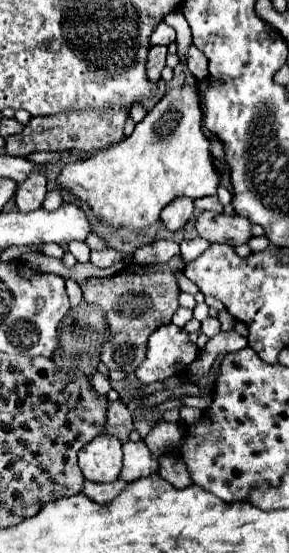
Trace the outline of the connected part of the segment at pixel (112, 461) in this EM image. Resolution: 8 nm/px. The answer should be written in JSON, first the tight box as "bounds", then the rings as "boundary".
{"bounds":[79,435,121,483],"boundary":[[[99,435],[79,451],[79,467],[87,481],[111,483],[121,473],[121,441],[113,435]]]}

